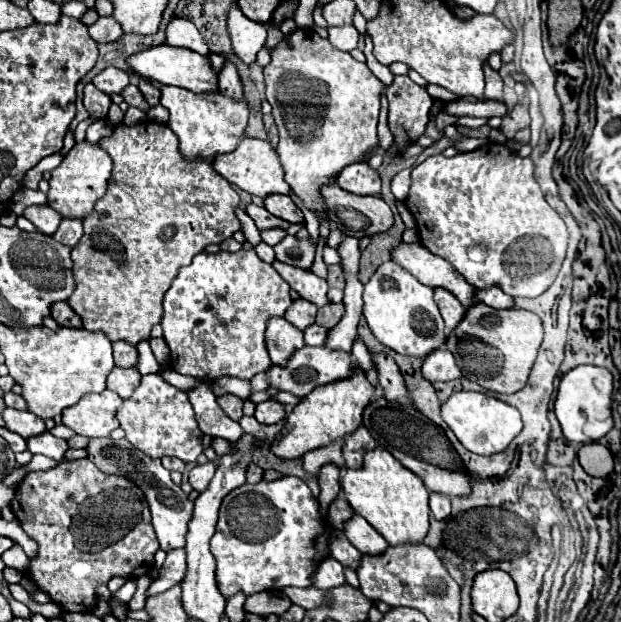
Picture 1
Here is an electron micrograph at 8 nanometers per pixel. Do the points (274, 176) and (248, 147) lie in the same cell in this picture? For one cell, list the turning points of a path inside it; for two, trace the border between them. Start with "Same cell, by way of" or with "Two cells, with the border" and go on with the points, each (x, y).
Same cell, by way of (257, 165)

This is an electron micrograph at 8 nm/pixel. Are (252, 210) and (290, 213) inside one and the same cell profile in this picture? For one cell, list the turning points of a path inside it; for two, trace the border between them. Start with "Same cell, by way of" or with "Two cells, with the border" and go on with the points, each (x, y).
Two cells, with the border (265, 207), (271, 214), (273, 214), (273, 216), (276, 216), (281, 220), (285, 220), (285, 222)

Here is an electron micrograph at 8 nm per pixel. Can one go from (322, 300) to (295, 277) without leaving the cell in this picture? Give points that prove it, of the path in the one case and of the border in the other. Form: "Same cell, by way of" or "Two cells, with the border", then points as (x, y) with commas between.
Same cell, by way of (308, 283)

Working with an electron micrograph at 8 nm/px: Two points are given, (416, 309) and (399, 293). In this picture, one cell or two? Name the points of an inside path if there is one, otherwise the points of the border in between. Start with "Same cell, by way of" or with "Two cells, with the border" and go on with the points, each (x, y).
Same cell, by way of (406, 302)

